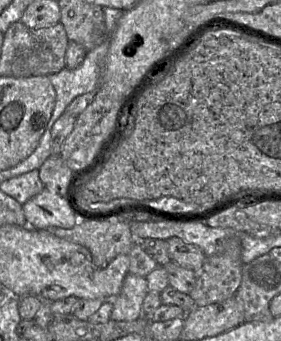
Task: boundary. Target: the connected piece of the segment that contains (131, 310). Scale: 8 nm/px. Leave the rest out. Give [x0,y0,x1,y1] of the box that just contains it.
[110,273,147,322]

